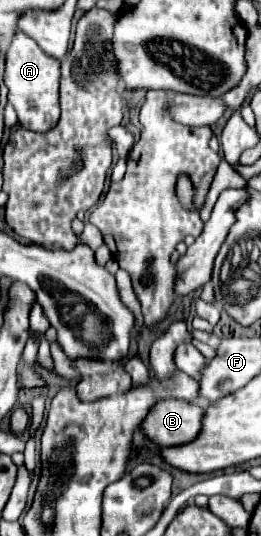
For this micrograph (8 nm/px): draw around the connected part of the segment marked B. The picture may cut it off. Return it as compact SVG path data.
M162 399L148 411L140 423L140 431L160 447L182 445L200 431L202 415L204 409L190 401Z

